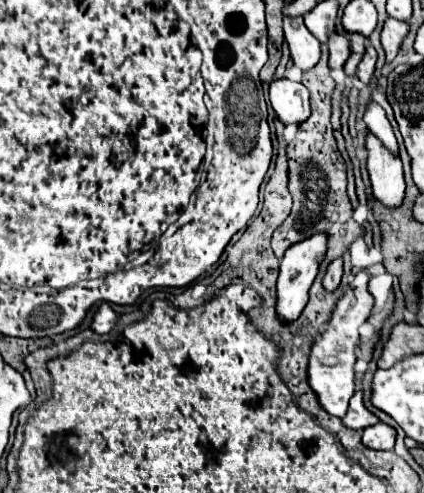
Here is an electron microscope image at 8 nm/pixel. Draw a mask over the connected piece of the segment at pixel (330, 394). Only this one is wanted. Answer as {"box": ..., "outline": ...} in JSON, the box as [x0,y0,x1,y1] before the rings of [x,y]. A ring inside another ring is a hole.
{"box":[308,273,374,417],"outline":[[[358,273],[354,281],[344,291],[342,299],[336,303],[332,319],[328,321],[322,339],[318,339],[310,351],[308,363],[308,381],[310,387],[316,391],[320,405],[336,417],[344,417],[348,411],[348,401],[354,395],[354,363],[356,363],[356,345],[358,345],[358,327],[368,321],[374,297],[368,291],[368,273]]]}

